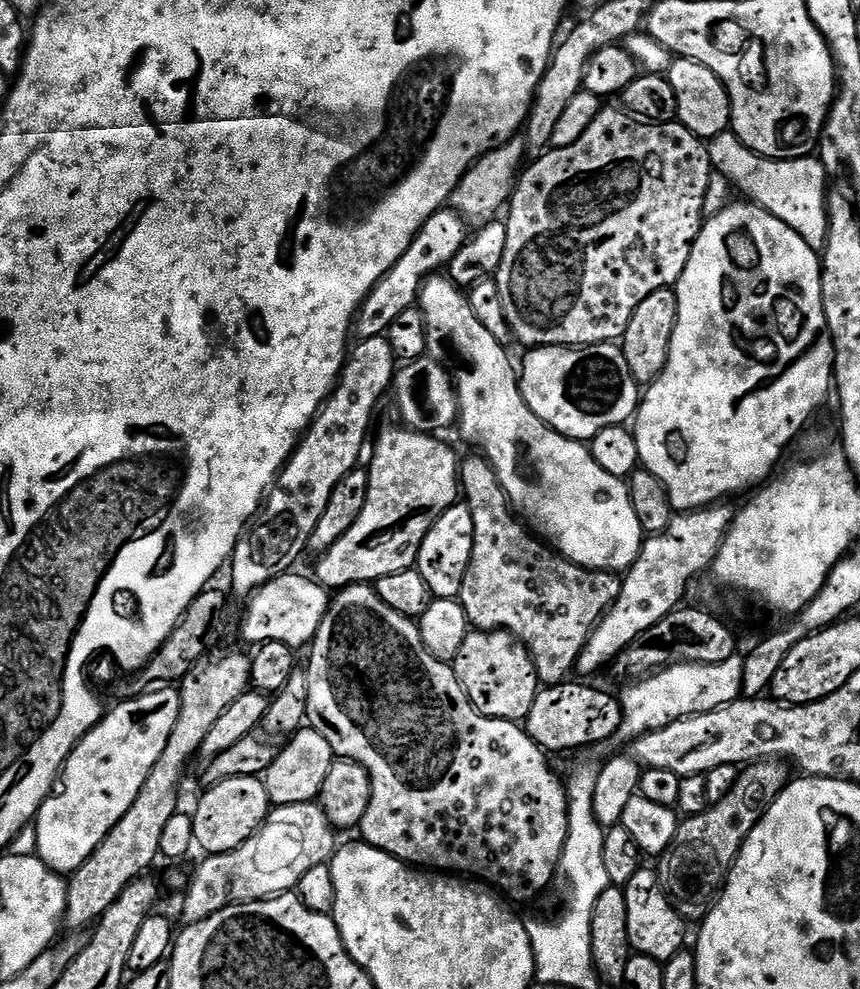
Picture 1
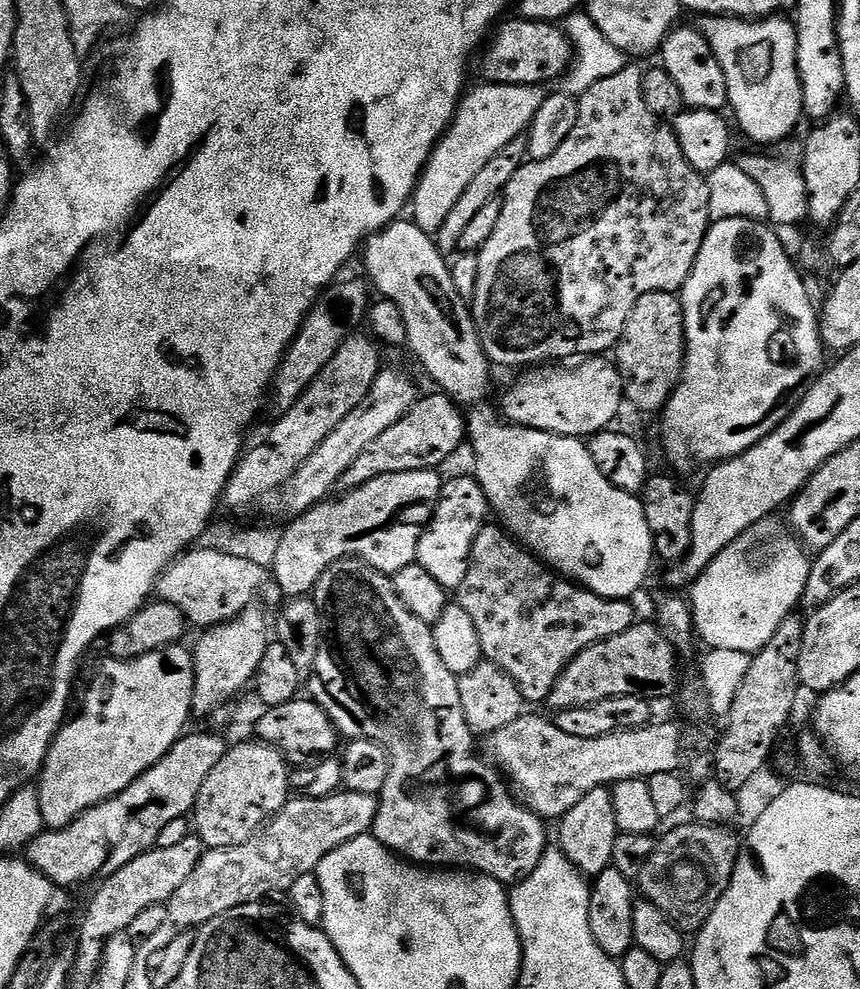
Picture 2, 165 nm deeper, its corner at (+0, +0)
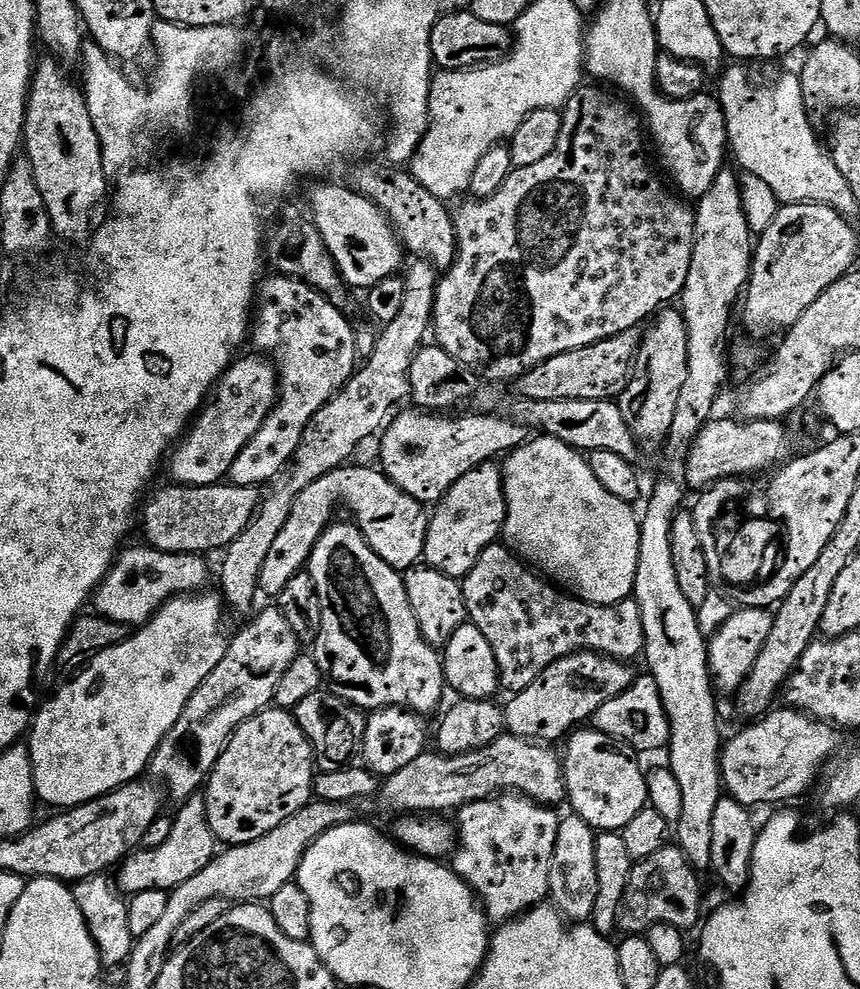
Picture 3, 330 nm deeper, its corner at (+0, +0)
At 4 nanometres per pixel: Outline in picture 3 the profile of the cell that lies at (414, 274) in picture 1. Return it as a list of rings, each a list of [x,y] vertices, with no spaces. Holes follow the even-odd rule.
[[[255,355],[233,363],[221,377],[210,403],[195,417],[190,431],[171,453],[172,476],[177,485],[201,488],[221,483],[231,473],[234,458],[242,454],[244,447],[262,430],[268,416],[276,409],[277,365],[263,355]]]

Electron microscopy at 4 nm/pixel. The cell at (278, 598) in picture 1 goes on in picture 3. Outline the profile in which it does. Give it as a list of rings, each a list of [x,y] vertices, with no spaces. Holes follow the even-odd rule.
[[[151,546],[143,547],[125,551],[108,579],[100,585],[94,596],[95,611],[99,615],[119,624],[143,626],[169,601],[200,594],[207,589],[204,587],[208,584],[208,564],[203,555],[191,552],[170,554]]]

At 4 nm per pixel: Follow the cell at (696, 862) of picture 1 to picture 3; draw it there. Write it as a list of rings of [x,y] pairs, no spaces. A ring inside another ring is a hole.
[[[679,846],[663,848],[658,850],[658,854],[650,854],[650,858],[633,863],[624,904],[620,908],[619,931],[624,934],[644,934],[655,924],[695,929],[701,923],[700,907],[704,904],[700,876],[701,873],[689,864]]]

